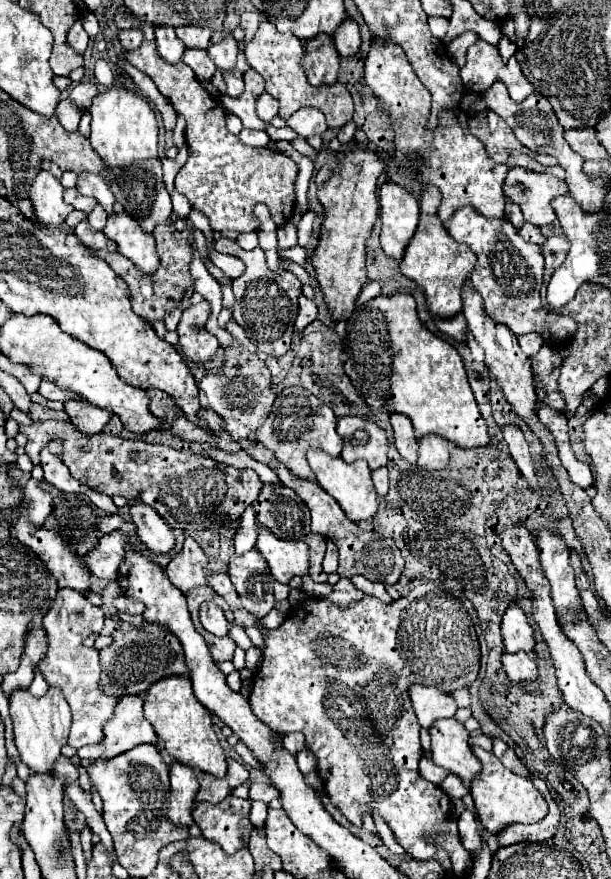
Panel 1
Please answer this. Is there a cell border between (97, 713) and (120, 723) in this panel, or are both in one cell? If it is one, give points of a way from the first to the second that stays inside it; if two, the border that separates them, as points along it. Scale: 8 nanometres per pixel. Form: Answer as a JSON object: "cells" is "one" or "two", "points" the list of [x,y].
{"cells":"two","points":[[78,750],[82,747],[102,742],[104,738],[103,726],[105,726],[106,721],[112,718],[119,700]]}

